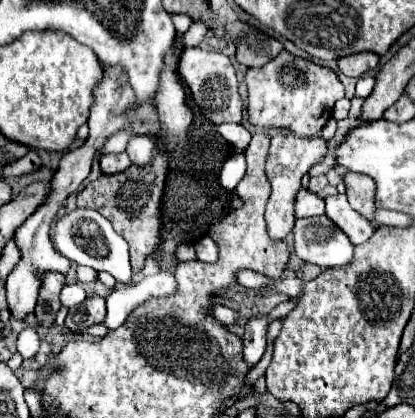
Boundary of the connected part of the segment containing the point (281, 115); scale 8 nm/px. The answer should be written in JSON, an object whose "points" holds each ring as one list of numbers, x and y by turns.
{"points":[[286,50,262,68,250,68,246,74,246,84,250,122,256,126,288,128,298,136,316,136,328,122,334,102,344,98,342,82,334,70,304,58,296,58]]}

